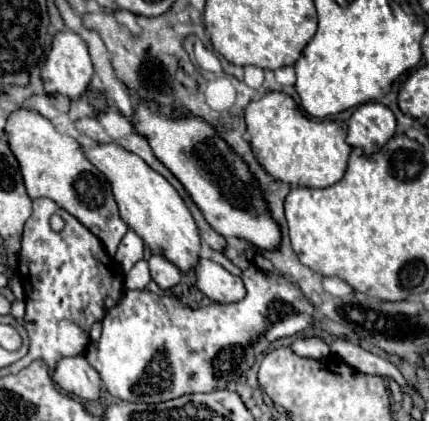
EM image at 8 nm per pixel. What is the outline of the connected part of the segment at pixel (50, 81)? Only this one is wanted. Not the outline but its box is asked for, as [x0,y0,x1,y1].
[41,31,93,101]

